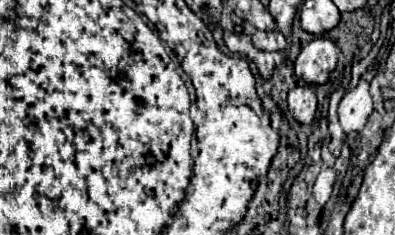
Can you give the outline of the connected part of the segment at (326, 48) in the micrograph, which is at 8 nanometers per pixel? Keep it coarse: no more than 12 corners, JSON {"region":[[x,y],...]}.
{"region":[[326,38],[308,42],[294,62],[297,78],[324,84],[338,48]]}

